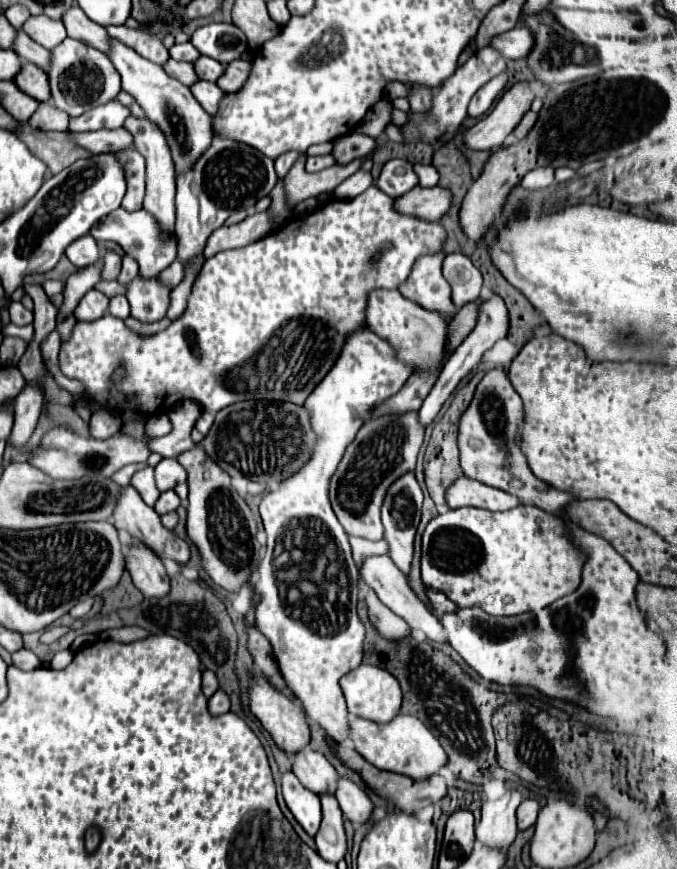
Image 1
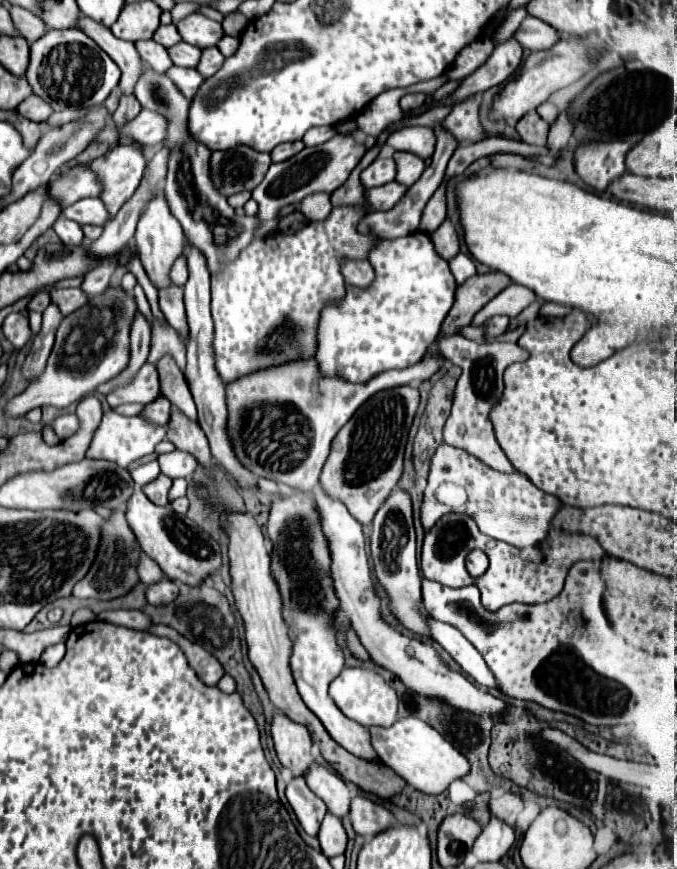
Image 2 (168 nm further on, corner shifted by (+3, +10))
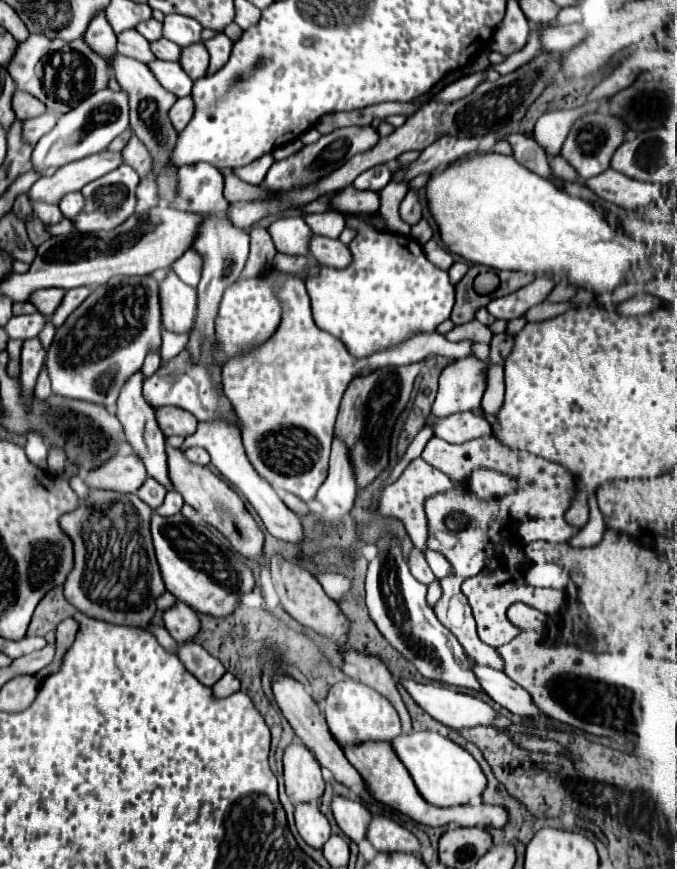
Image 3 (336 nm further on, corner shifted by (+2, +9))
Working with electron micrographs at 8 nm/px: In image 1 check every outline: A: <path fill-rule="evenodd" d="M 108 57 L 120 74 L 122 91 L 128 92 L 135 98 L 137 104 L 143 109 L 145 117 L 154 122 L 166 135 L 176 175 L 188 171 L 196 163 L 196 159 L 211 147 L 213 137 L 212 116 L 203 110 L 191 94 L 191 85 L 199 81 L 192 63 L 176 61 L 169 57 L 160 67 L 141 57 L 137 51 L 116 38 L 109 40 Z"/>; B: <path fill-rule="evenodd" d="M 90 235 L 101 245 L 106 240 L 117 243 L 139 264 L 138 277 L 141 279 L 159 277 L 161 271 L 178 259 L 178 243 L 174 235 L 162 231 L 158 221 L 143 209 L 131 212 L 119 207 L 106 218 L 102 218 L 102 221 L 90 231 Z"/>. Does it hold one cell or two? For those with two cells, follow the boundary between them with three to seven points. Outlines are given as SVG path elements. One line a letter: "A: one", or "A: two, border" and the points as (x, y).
A: two, border (162, 67), (167, 74), (189, 87)
B: one

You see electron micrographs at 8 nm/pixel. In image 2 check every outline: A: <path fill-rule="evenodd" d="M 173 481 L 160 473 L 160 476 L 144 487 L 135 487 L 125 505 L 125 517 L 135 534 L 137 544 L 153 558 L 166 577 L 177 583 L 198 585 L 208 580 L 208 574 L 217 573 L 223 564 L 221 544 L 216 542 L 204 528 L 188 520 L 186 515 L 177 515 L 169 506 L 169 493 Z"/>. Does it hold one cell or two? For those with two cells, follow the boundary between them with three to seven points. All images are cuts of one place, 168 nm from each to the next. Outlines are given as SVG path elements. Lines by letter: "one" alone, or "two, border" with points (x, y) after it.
A: two, border (142, 487), (143, 493), (154, 503), (168, 505)

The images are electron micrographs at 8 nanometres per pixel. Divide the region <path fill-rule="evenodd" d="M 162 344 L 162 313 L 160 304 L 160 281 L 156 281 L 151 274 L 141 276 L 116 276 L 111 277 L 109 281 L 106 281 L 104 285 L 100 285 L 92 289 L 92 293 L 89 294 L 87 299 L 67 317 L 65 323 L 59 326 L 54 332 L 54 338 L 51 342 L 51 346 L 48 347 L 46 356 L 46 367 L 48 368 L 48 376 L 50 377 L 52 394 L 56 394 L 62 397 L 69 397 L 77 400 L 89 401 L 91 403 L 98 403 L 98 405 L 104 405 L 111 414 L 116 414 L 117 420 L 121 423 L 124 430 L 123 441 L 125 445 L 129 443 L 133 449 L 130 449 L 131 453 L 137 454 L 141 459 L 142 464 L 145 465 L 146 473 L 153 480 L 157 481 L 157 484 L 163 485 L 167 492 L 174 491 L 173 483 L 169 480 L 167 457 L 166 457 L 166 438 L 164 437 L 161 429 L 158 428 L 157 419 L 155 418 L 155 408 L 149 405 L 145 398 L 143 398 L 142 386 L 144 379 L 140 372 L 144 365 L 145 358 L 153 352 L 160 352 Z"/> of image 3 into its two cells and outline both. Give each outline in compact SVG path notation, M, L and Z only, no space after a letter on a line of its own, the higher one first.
M151 274L111 277L104 285L92 289L87 299L55 330L46 356L52 394L98 403L114 414L117 398L125 382L134 373L140 372L150 353L160 352L161 344L160 281L156 281Z
M141 372L134 373L125 385L121 388L119 397L116 402L116 416L124 430L123 441L125 445L129 443L133 449L131 453L137 454L145 465L146 473L157 484L163 485L167 492L174 491L173 483L169 480L167 457L166 457L166 438L161 429L158 428L157 419L155 418L155 408L149 405L143 398L142 386L144 379Z

